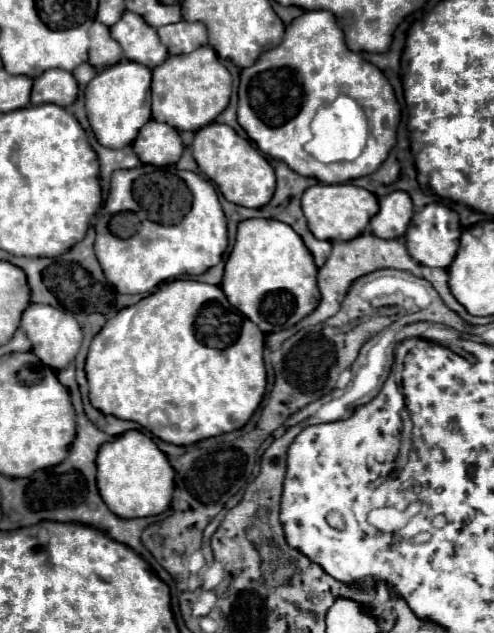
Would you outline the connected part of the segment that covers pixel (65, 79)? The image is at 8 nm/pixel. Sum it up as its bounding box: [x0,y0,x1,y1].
[31,69,77,107]

